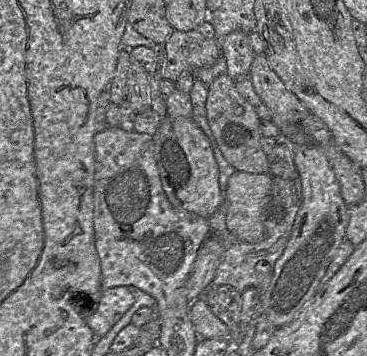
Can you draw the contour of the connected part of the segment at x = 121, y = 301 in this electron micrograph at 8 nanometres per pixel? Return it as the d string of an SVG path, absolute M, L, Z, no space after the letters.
M126 286L102 289L96 311L84 318L96 339L103 337L129 310L134 296Z

